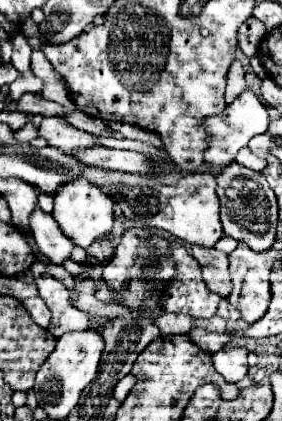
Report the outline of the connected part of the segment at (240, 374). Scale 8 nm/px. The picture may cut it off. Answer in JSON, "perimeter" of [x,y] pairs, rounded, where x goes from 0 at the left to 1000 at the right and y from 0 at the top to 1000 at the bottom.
{"perimeter":[[[798,827],[755,841],[762,879],[805,898],[819,912],[848,907],[876,888],[876,831],[869,827]]]}

